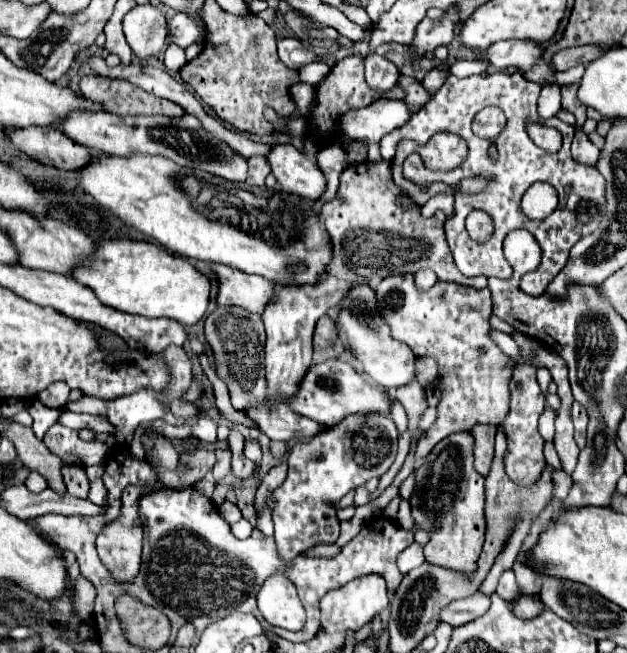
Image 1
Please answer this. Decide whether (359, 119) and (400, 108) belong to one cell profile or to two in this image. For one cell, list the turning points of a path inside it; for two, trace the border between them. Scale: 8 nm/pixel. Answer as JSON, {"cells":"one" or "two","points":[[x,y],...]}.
{"cells":"one","points":[[378,120]]}

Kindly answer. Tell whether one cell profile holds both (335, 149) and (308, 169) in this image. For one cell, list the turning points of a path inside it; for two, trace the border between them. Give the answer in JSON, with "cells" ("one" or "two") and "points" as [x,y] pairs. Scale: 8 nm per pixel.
{"cells":"two","points":[[314,202],[318,201],[324,195],[324,192],[327,190],[326,177],[324,176],[322,170],[320,170],[316,158]]}

